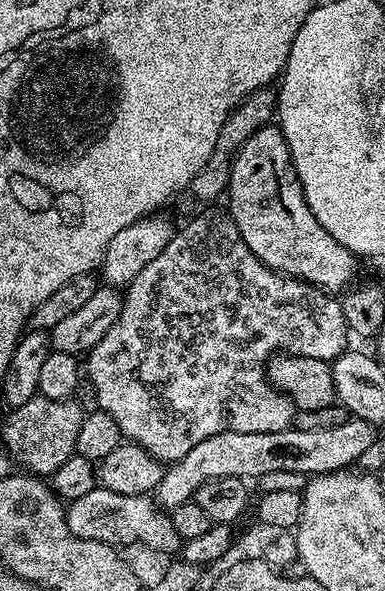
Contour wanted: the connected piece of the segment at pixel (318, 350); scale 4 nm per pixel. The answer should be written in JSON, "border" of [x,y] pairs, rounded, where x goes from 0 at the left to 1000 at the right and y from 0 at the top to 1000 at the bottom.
{"border":[[[551,357],[543,364],[509,364],[478,386],[460,389],[447,399],[442,415],[431,415],[431,421],[421,421],[421,428],[410,428],[410,435],[400,435],[400,442],[390,442],[390,448],[379,448],[379,455],[369,455],[369,462],[358,462],[358,469],[348,469],[348,475],[332,481],[319,494],[322,514],[317,516],[317,530],[306,536],[306,543],[296,550],[286,550],[286,563],[275,563],[275,570],[265,570],[265,577],[255,577],[255,584],[244,584],[239,592],[223,601],[223,641],[239,646],[239,662],[249,667],[257,694],[286,699],[296,706],[301,717],[312,723],[314,738],[325,745],[361,750],[366,756],[377,756],[400,775],[413,777],[429,787],[444,787],[460,777],[483,773],[483,766],[494,766],[494,760],[504,760],[504,753],[514,753],[514,746],[535,746],[535,739],[556,739],[579,729],[647,729],[649,733],[712,733],[714,729],[743,729],[761,721],[764,690],[758,680],[748,677],[748,670],[717,660],[709,650],[696,646],[696,609],[719,597],[745,597],[753,601],[782,601],[784,604],[826,604],[829,607],[849,607],[855,611],[875,607],[894,592],[906,585],[909,562],[899,550],[899,536],[883,521],[886,508],[870,497],[847,494],[831,486],[818,486],[813,479],[792,479],[784,472],[764,472],[756,465],[732,465],[722,459],[706,459],[681,442],[670,442],[670,435],[660,435],[660,428],[649,428],[649,421],[639,415],[639,408],[629,408],[629,394],[618,394],[618,387],[608,381],[603,365],[590,360]]]}

